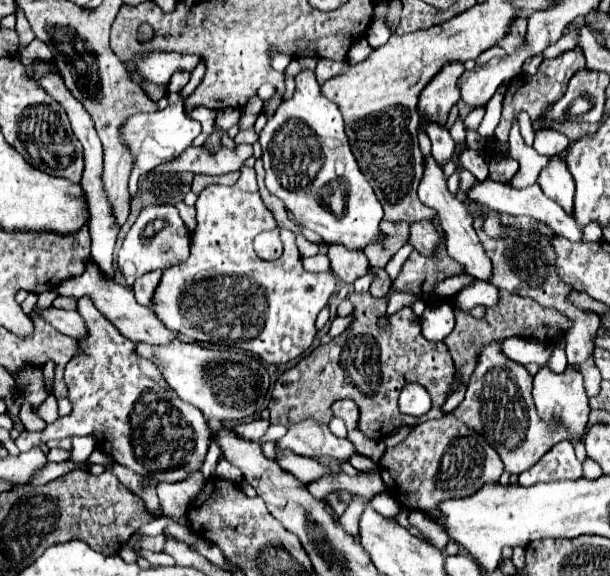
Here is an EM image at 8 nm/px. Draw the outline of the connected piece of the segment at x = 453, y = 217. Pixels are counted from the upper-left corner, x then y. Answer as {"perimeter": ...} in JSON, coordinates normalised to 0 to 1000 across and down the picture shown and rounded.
{"perimeter":[[[705,273],[698,280],[698,293],[695,293],[695,307],[689,314],[689,325],[685,325],[685,339],[689,339],[689,349],[702,352],[702,359],[708,359],[718,377],[721,377],[721,387],[731,401],[731,429],[734,429],[734,439],[761,457],[761,467],[764,474],[770,477],[780,477],[780,484],[787,488],[797,488],[803,481],[803,450],[797,446],[787,418],[784,418],[784,408],[780,408],[780,398],[774,394],[774,380],[770,373],[761,366],[761,352],[757,352],[757,339],[741,339],[734,335],[731,328],[731,307],[728,307],[728,297],[721,286],[711,283],[711,276]]]}

